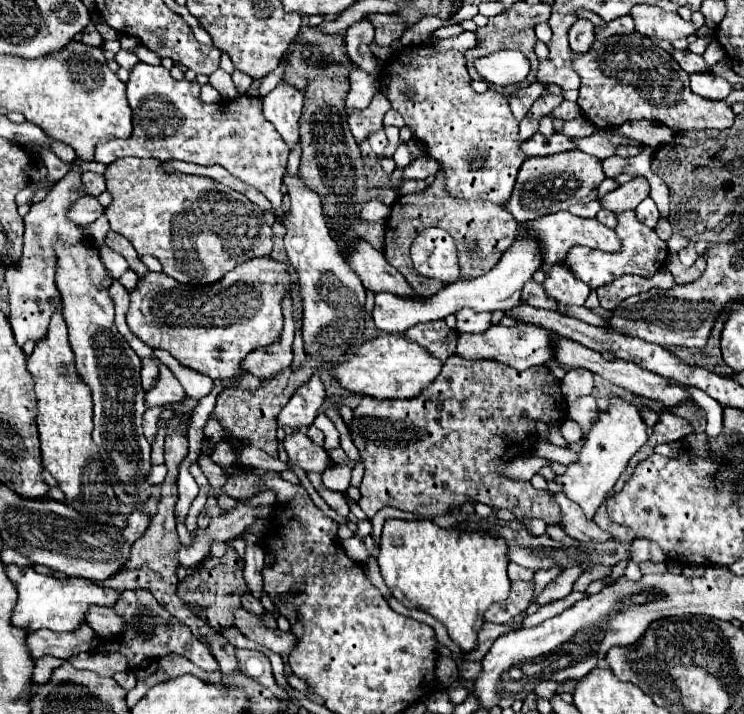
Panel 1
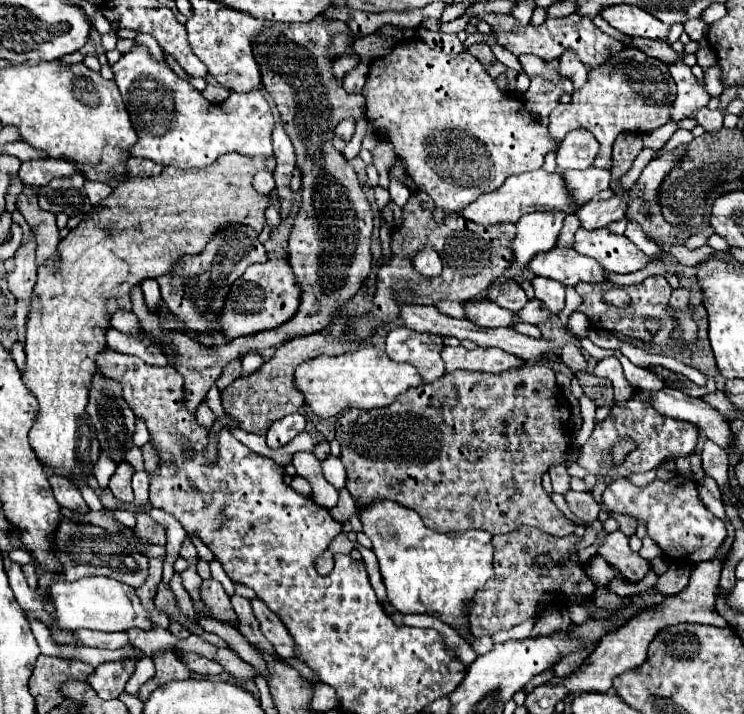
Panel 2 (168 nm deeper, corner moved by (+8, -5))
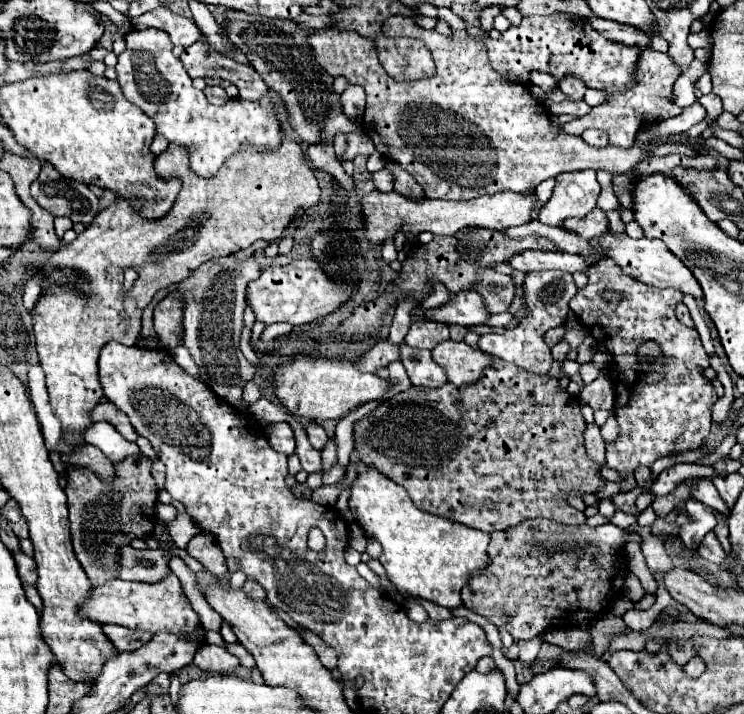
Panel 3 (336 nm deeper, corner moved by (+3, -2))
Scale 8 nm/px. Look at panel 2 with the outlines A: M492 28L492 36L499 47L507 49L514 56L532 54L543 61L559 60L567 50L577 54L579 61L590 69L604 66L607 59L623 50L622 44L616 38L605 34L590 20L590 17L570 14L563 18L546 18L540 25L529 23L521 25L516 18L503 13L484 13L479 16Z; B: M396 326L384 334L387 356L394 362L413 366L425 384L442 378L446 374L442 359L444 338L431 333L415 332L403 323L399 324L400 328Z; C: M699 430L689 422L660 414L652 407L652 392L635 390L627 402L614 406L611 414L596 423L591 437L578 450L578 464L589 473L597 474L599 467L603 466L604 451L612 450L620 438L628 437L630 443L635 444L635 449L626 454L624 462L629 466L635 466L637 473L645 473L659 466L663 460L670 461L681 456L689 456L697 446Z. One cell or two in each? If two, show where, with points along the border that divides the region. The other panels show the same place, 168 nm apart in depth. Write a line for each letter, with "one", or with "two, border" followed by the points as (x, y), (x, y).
A: one
B: one
C: one

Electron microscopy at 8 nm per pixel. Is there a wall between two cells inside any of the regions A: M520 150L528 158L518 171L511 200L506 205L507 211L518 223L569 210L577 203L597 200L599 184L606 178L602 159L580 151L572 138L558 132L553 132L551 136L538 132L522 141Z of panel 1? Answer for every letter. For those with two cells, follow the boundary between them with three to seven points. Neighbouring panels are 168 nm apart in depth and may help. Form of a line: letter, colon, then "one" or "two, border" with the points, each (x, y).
A: two, border (575, 148), (568, 151), (554, 152), (550, 155), (528, 157)

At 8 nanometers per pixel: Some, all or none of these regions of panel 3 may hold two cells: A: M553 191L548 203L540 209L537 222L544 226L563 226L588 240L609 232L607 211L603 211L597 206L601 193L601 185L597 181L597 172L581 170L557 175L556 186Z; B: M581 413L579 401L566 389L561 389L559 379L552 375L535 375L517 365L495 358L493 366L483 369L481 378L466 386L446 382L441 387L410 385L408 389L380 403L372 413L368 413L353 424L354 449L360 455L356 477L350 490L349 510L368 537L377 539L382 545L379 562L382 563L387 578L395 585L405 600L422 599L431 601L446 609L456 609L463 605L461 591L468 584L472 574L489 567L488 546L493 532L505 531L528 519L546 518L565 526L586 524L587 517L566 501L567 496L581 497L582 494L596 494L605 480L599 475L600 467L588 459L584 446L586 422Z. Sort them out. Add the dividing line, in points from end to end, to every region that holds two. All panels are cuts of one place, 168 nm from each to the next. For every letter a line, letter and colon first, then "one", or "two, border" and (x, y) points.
A: two, border (596, 207), (581, 217), (570, 217), (563, 225)
B: two, border (359, 463), (379, 470), (399, 484), (422, 510), (490, 534)

